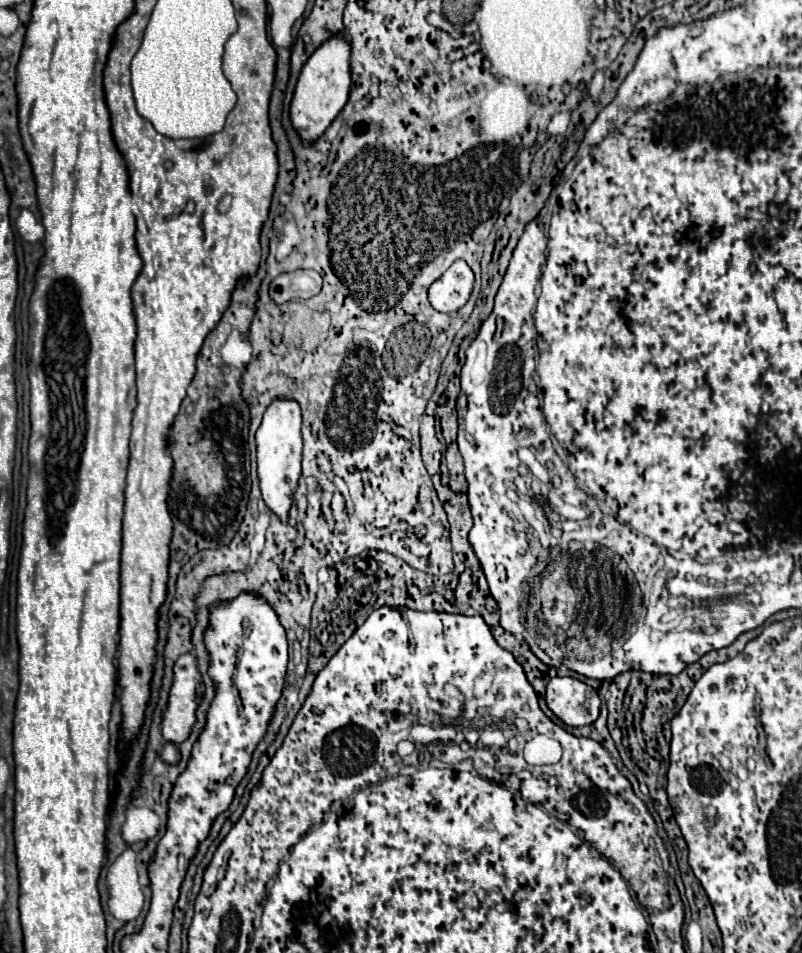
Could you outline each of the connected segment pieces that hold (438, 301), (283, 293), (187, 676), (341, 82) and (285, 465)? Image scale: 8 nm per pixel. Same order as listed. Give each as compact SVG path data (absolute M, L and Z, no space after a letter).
M455 260L429 286L429 302L439 312L457 312L469 300L473 290L473 272L465 260Z
M295 270L277 276L269 284L269 296L275 304L297 298L311 298L321 290L321 276L315 270Z
M183 654L173 664L173 686L169 690L169 702L161 722L165 740L173 744L181 744L183 740L187 740L201 696L203 682L195 664L195 656Z
M339 34L321 44L301 70L291 100L291 124L305 144L315 142L329 128L329 124L335 120L335 116L341 112L341 108L349 98L349 86L351 86L349 54L351 54L349 42Z
M275 398L261 420L261 426L255 432L257 444L257 474L263 492L265 504L281 518L287 520L287 512L293 504L291 492L297 488L297 480L301 476L301 408L299 402L289 398Z

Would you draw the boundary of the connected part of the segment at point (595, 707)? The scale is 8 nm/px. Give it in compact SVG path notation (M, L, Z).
M551 678L545 700L551 712L567 726L587 726L599 716L601 700L597 692L577 678Z

